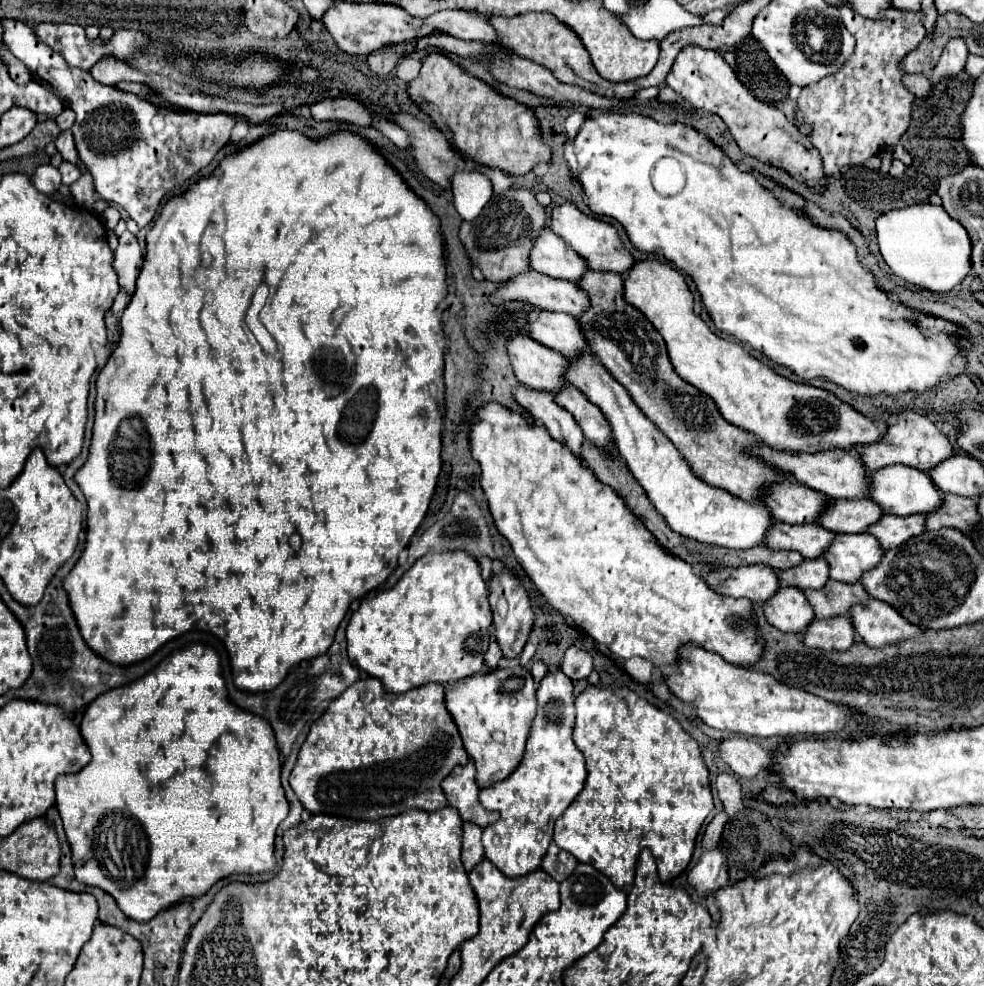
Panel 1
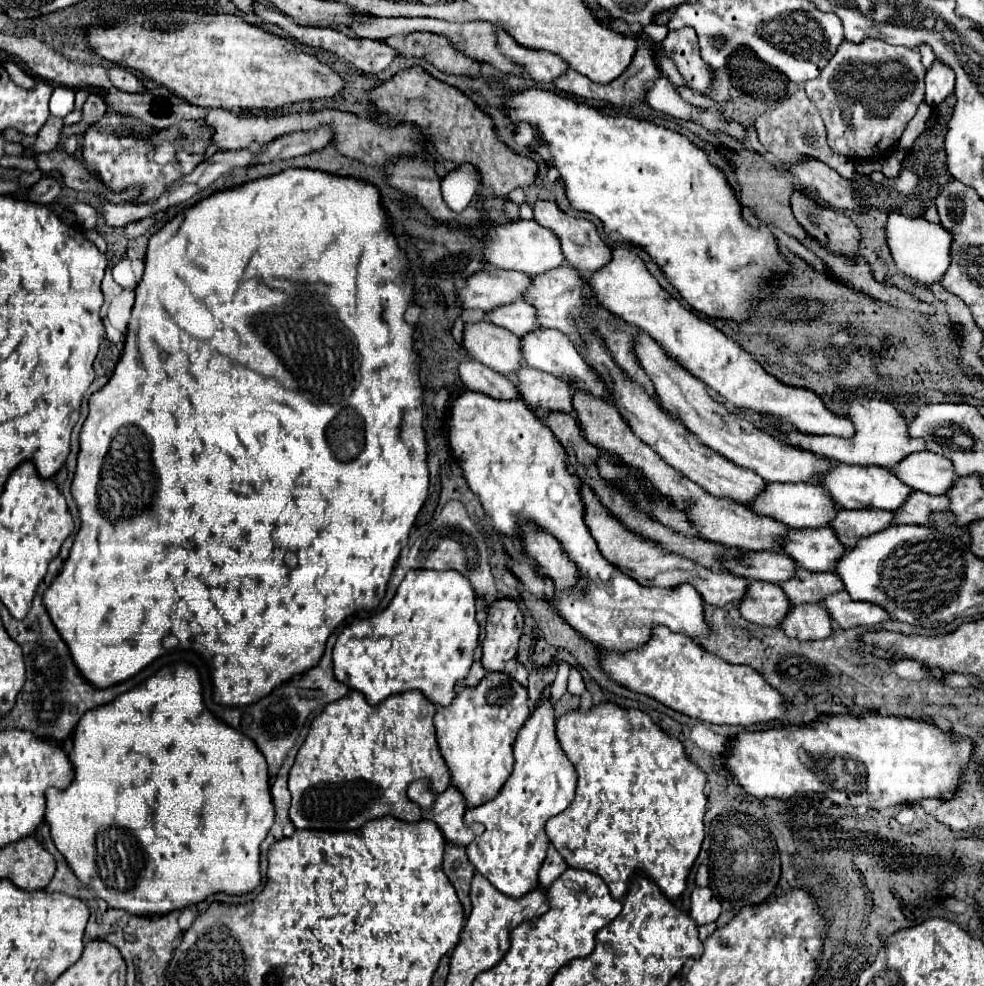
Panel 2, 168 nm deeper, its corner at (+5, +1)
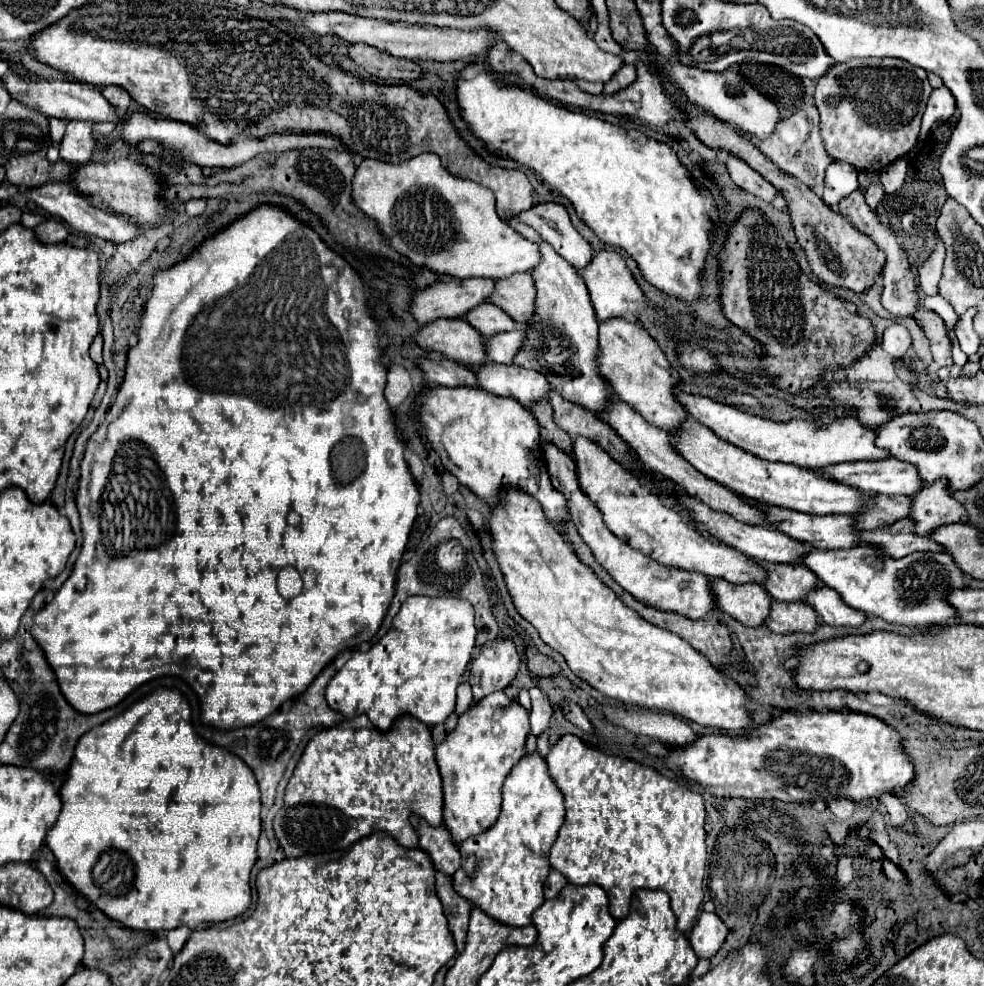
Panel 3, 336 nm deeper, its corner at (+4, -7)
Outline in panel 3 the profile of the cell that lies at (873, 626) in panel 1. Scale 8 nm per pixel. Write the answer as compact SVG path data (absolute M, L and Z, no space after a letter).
M819 587L813 593L809 593L807 603L817 611L823 623L833 627L861 627L867 621L865 613L859 613L857 609L851 609L835 589Z

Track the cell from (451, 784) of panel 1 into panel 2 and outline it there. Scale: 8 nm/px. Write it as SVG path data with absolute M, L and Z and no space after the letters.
M424 779L414 781L412 785L408 785L408 799L420 805L422 819L434 821L438 825L446 843L466 847L478 835L484 833L482 825L472 825L472 827L464 825L466 805L458 789L448 787L442 795L432 795L426 787L428 783Z

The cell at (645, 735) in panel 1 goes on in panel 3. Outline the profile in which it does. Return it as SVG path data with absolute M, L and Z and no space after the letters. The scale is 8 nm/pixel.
M563 735L547 755L549 773L555 777L565 795L565 823L559 829L557 841L551 847L551 865L561 869L569 883L595 883L605 889L609 897L609 913L623 919L629 913L629 901L637 889L661 889L671 897L671 909L677 917L677 927L687 931L695 925L699 905L703 901L705 877L705 805L699 793L681 787L667 779L651 765L635 759L605 753L577 735Z

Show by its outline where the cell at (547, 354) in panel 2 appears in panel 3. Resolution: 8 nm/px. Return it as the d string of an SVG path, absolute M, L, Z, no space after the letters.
M515 329L501 333L499 337L487 337L487 339L491 339L491 361L513 365L515 355L521 351L527 335L521 329Z

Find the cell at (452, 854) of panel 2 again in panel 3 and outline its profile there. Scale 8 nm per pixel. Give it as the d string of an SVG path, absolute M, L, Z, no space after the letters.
M443 873L435 875L435 885L437 885L439 899L443 901L443 909L447 913L451 933L455 937L457 953L461 953L463 947L465 947L465 939L467 939L469 915L471 915L471 909L473 909L471 901L467 901L465 897L461 897L455 891L455 887L453 887L453 879L451 877L443 877Z

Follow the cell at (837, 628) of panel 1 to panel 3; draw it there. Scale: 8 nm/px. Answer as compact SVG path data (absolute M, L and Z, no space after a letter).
M773 603L771 615L765 625L773 633L815 633L819 627L819 617L815 609L807 603Z

